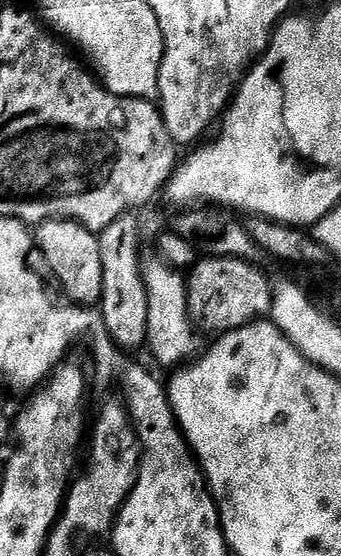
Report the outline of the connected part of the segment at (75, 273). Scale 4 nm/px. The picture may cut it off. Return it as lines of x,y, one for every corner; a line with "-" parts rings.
62,219
60,221
44,221
36,226
35,245
41,248
41,257
47,268
53,272
61,289
70,297
77,307
93,307
101,300
103,287
103,263
99,259
98,234
83,227
78,221

